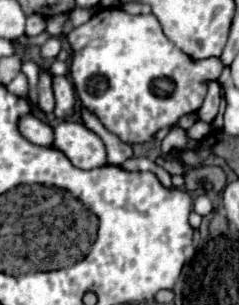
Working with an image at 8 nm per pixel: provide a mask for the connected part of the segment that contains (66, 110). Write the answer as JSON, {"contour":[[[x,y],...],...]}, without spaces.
{"contour":[[[54,77],[54,95],[56,95],[54,115],[58,119],[70,117],[76,107],[76,93],[72,81],[68,77]]]}

